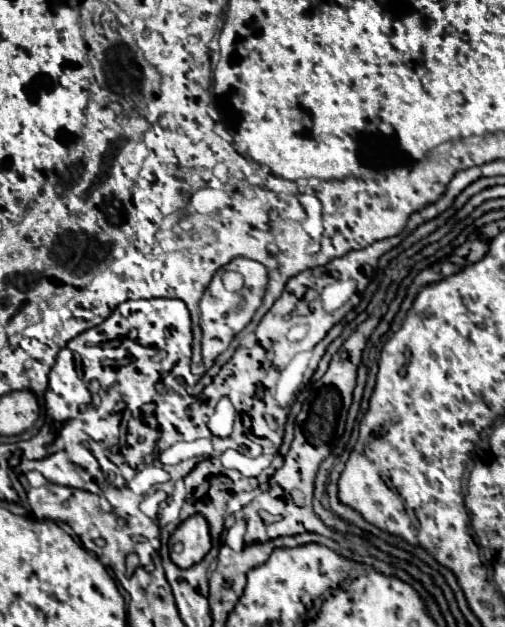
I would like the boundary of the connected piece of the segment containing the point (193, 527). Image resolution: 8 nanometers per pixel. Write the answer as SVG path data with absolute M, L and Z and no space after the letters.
M201 514L183 520L169 538L171 560L179 568L191 568L211 550L209 524Z

